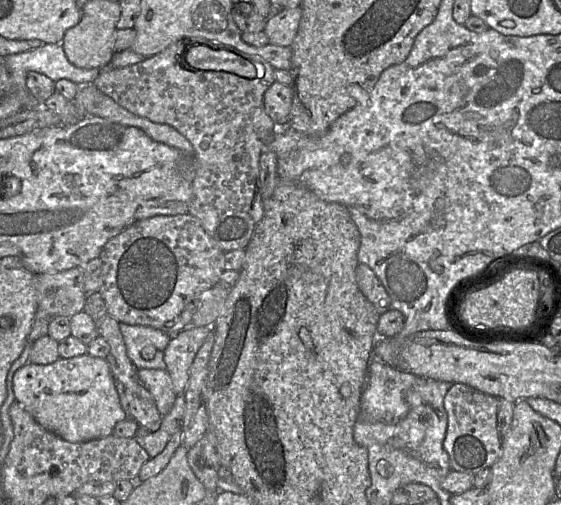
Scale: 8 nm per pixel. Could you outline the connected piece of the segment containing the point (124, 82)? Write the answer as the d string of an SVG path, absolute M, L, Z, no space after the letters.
M177 42L153 57L119 69L101 70L93 84L129 112L148 120L168 124L186 137L193 146L192 198L189 213L195 216L208 235L225 252L245 250L255 227L264 215L262 197L257 188L260 157L275 131L275 123L264 108L264 94L276 81L273 68L259 56L246 57L263 63L264 75L246 79L224 71L193 72L185 65L185 55L193 42Z

